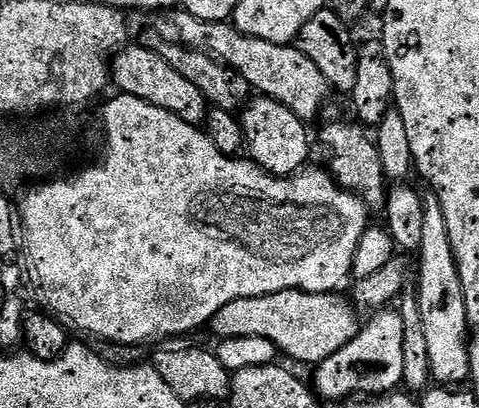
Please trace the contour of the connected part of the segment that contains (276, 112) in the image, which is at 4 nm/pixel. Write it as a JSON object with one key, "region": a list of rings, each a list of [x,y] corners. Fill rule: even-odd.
{"region":[[[257,95],[241,110],[239,120],[241,129],[245,133],[248,160],[259,166],[263,172],[269,173],[273,177],[292,177],[293,174],[300,173],[310,164],[309,137],[305,134],[307,125],[306,122],[299,119],[299,115],[295,115],[295,111],[291,111],[291,107],[287,107],[270,97]]]}

